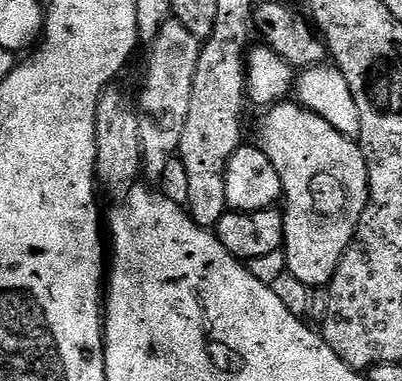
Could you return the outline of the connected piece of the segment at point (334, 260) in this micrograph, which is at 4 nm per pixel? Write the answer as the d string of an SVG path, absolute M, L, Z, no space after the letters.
M296 101L274 103L262 115L265 116L257 127L255 143L263 153L267 153L267 157L271 157L281 178L285 198L285 263L290 273L308 289L328 288L369 203L369 170L365 164L365 152L350 136L339 133L339 129L323 121L323 117L308 111Z

